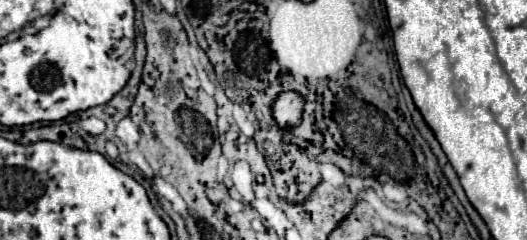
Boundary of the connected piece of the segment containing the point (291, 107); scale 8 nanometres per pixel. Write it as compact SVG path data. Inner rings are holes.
M287 90L277 94L277 98L271 104L271 114L281 130L293 130L301 124L305 110L305 98L297 90Z

